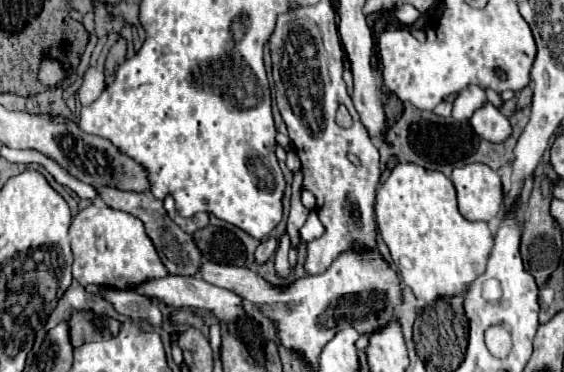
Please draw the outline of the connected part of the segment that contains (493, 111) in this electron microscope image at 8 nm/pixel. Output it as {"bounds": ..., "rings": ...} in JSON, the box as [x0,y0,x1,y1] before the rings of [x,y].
{"bounds":[471,101,511,141],"rings":[[[489,101],[471,115],[471,125],[479,137],[489,141],[503,141],[511,135],[511,125],[507,117],[501,115],[501,111]]]}

